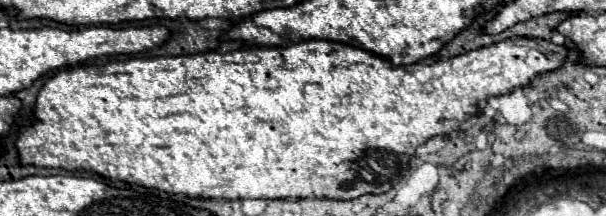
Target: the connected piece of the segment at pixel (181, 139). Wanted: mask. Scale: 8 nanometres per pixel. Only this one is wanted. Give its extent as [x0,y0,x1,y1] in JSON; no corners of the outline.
[18,38,566,200]

